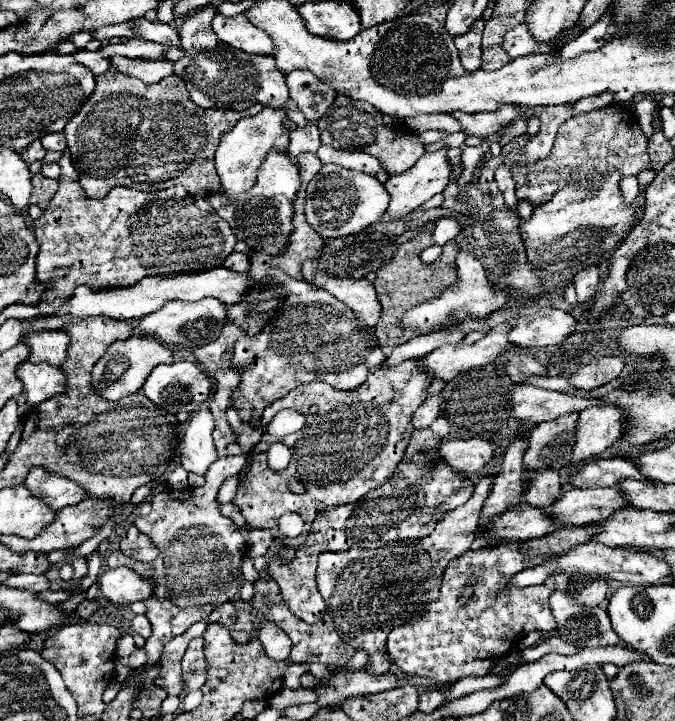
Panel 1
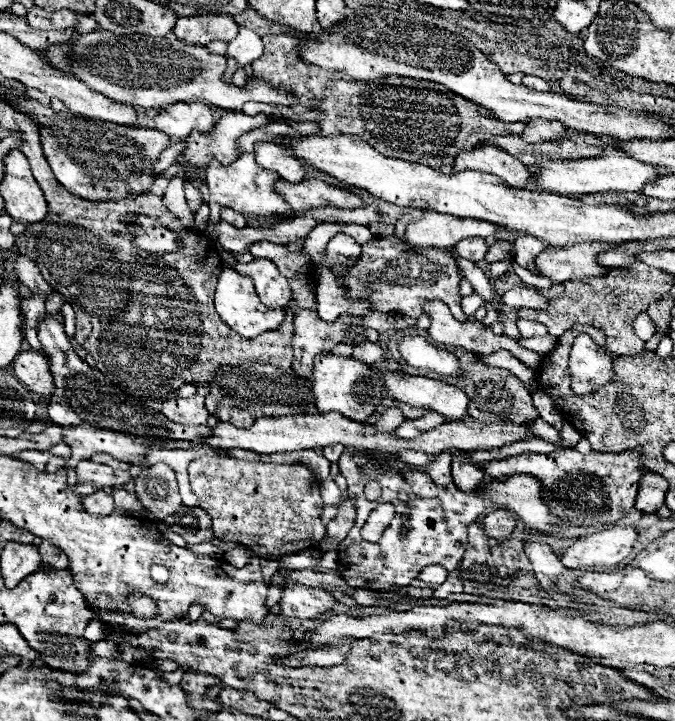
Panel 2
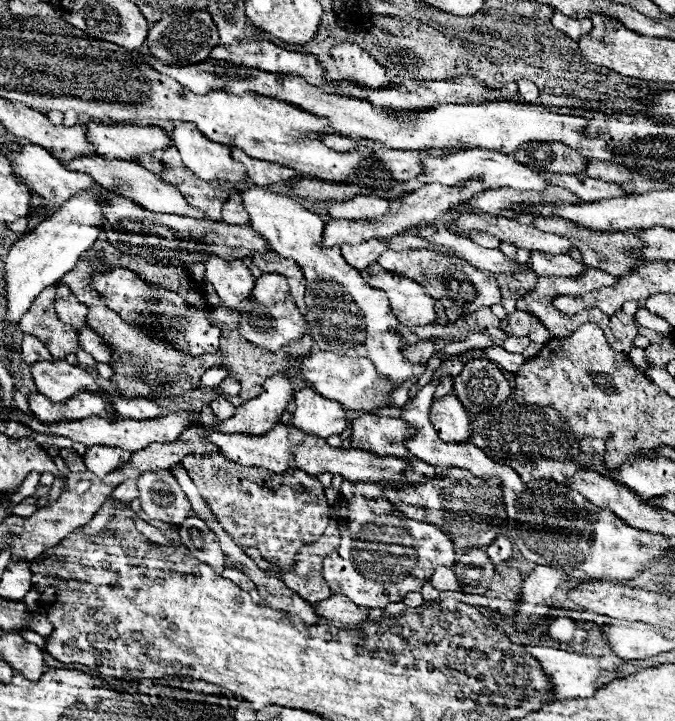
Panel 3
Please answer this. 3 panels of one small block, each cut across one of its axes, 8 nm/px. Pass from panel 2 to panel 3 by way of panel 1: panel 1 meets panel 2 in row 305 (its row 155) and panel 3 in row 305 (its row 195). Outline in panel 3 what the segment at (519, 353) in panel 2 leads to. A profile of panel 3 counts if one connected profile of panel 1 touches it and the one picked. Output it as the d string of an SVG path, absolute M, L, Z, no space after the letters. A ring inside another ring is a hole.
M376 262L360 274L372 288L378 288L386 294L390 308L400 324L416 328L436 322L436 298L428 296L426 288L418 282L398 274L390 274Z

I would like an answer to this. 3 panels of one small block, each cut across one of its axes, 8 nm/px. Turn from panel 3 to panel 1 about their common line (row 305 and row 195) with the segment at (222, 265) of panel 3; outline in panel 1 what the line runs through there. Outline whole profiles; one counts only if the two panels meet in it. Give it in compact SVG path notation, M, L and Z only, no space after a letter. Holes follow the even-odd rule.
M264 108L252 118L242 118L232 130L222 134L216 148L216 170L222 182L222 194L228 200L236 200L242 192L248 192L256 184L256 170L262 164L262 154L270 148L286 150L286 128L282 128L282 118L286 112L276 112L274 108Z

